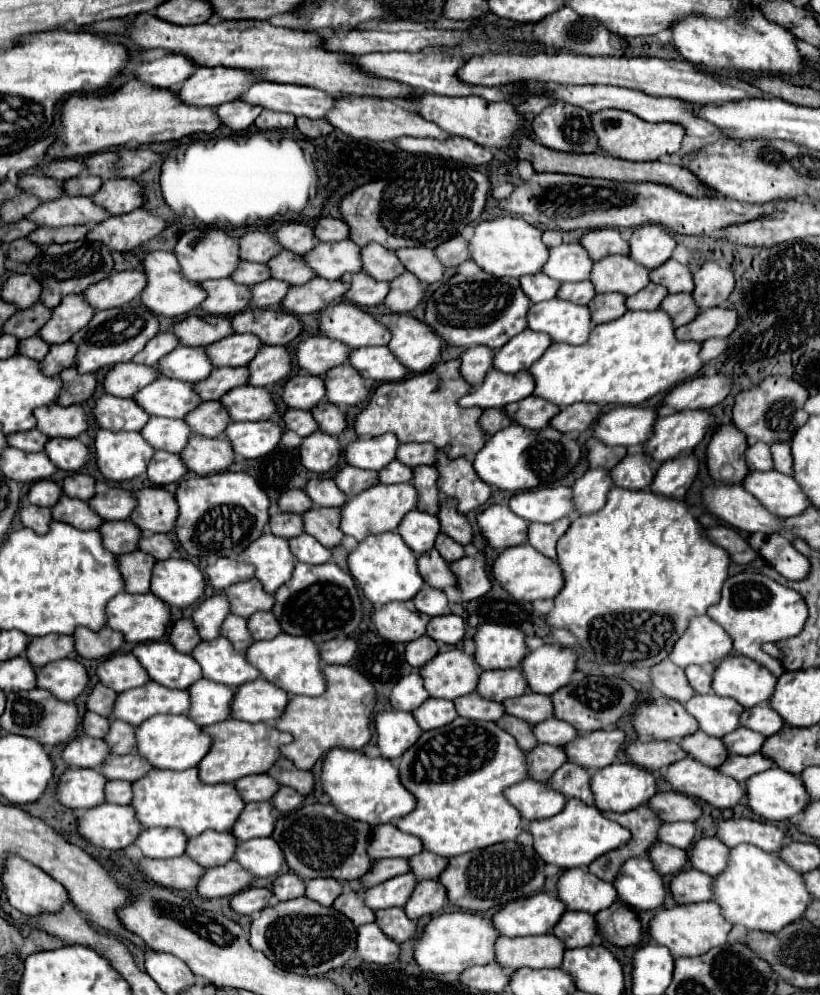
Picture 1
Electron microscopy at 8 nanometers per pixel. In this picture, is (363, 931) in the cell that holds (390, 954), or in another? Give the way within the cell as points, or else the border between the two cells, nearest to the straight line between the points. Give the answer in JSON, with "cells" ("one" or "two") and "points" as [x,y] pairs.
{"cells":"one","points":[[379,938]]}

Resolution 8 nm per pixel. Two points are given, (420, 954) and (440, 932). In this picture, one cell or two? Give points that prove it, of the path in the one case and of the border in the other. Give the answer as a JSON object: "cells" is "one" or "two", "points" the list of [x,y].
{"cells":"one","points":[[432,945]]}

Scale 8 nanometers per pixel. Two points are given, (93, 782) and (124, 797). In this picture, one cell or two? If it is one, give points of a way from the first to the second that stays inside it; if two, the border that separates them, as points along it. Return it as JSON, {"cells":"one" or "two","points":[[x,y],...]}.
{"cells":"two","points":[[106,803],[104,797],[104,789],[105,784],[108,781]]}

